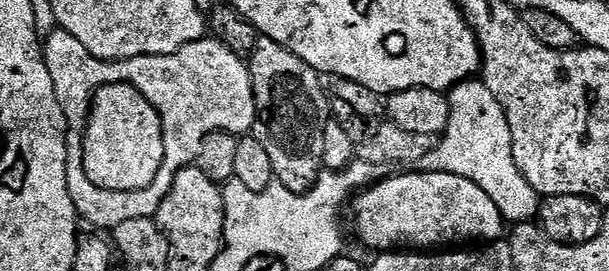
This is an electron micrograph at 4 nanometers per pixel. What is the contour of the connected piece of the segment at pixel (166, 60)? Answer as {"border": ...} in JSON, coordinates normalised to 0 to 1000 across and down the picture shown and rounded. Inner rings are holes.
{"border":[[[94,100],[90,114],[80,133],[71,137],[69,173],[72,225],[82,258],[82,303],[89,303],[89,347],[99,354],[99,376],[105,387],[105,432],[112,469],[108,494],[112,697],[115,731],[125,764],[126,801],[138,808],[140,797],[154,838],[182,849],[213,804],[255,801],[269,727],[282,697],[291,642],[302,620],[320,609],[325,539],[332,539],[332,509],[353,487],[374,487],[389,509],[412,491],[420,446],[420,365],[417,362],[414,280],[407,266],[406,232],[397,218],[396,196],[383,192],[363,148],[353,140],[320,148],[299,170],[299,185],[271,207],[222,207],[212,221],[164,221],[159,207],[151,207],[135,170],[135,155],[128,155],[128,140],[122,140],[107,103]],[[181,306],[207,306],[223,325],[258,406],[264,435],[269,531],[266,605],[259,620],[259,642],[256,642],[251,679],[233,701],[182,708],[163,697],[141,657],[141,635],[136,627],[138,483],[144,458],[146,395],[159,328]]]}

